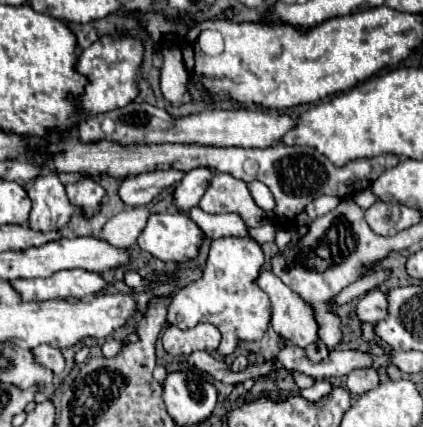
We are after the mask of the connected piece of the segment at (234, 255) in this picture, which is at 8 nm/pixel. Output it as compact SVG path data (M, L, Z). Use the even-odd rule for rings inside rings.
M224 237L212 241L208 263L198 281L186 285L168 307L168 321L180 329L194 327L198 323L212 323L222 331L218 355L226 357L234 353L240 341L254 341L266 333L270 321L270 299L256 287L256 277L264 269L264 253L252 239Z

